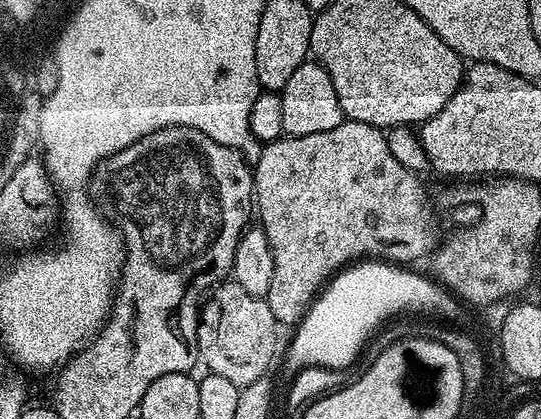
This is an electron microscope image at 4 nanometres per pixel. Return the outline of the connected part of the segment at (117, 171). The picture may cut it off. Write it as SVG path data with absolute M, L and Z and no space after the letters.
M161 127L157 131L152 131L150 135L144 135L139 141L135 141L131 145L127 145L127 149L123 149L119 153L115 153L109 159L104 159L100 166L97 167L95 172L95 202L104 218L108 220L108 222L112 223L114 227L117 228L117 234L121 236L124 244L125 244L125 262L123 264L123 279L125 283L125 287L130 291L129 297L127 297L128 302L133 304L136 313L139 313L141 321L143 323L147 323L147 327L161 327L161 323L173 323L173 343L182 343L183 345L188 345L191 350L189 350L189 359L191 362L196 364L198 362L198 350L197 350L197 326L198 326L198 318L199 318L199 304L202 302L203 295L201 297L201 291L208 292L210 289L217 287L222 281L228 280L230 278L233 263L237 259L237 248L241 246L241 237L245 234L247 230L247 224L251 219L251 208L255 203L255 196L253 194L253 172L251 170L250 164L245 164L245 159L240 150L234 149L232 147L224 147L223 145L219 145L214 142L213 139L207 137L201 131L195 130L194 127Z

